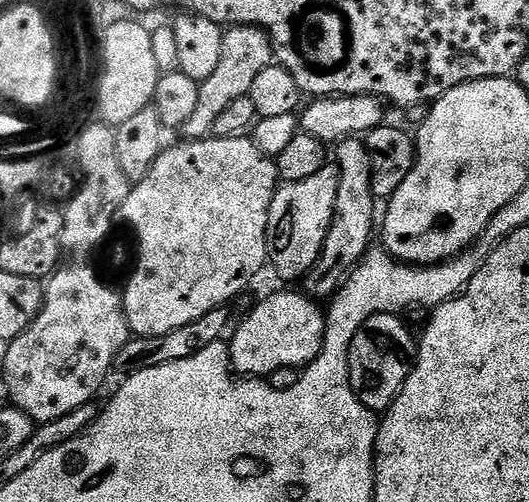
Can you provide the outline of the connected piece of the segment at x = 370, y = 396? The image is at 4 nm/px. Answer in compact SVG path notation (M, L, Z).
M377 313L356 332L349 347L349 381L356 397L375 413L384 413L402 390L416 364L419 347L415 336L396 313Z

